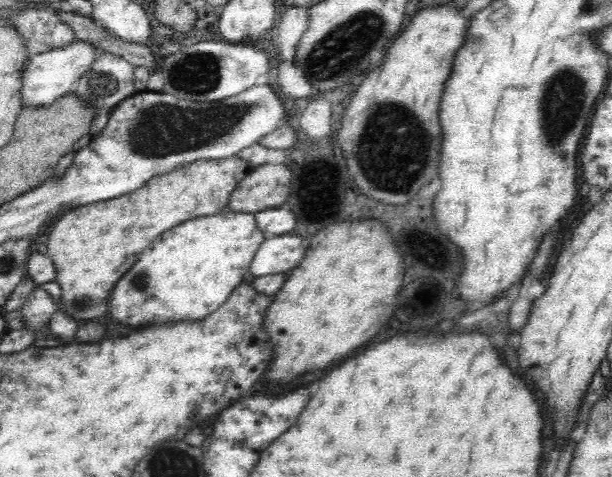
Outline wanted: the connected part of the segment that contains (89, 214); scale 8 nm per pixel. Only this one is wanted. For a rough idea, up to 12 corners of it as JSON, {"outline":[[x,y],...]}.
{"outline":[[194,161],[79,206],[42,240],[64,313],[108,312],[161,234],[226,209],[252,169]]}

